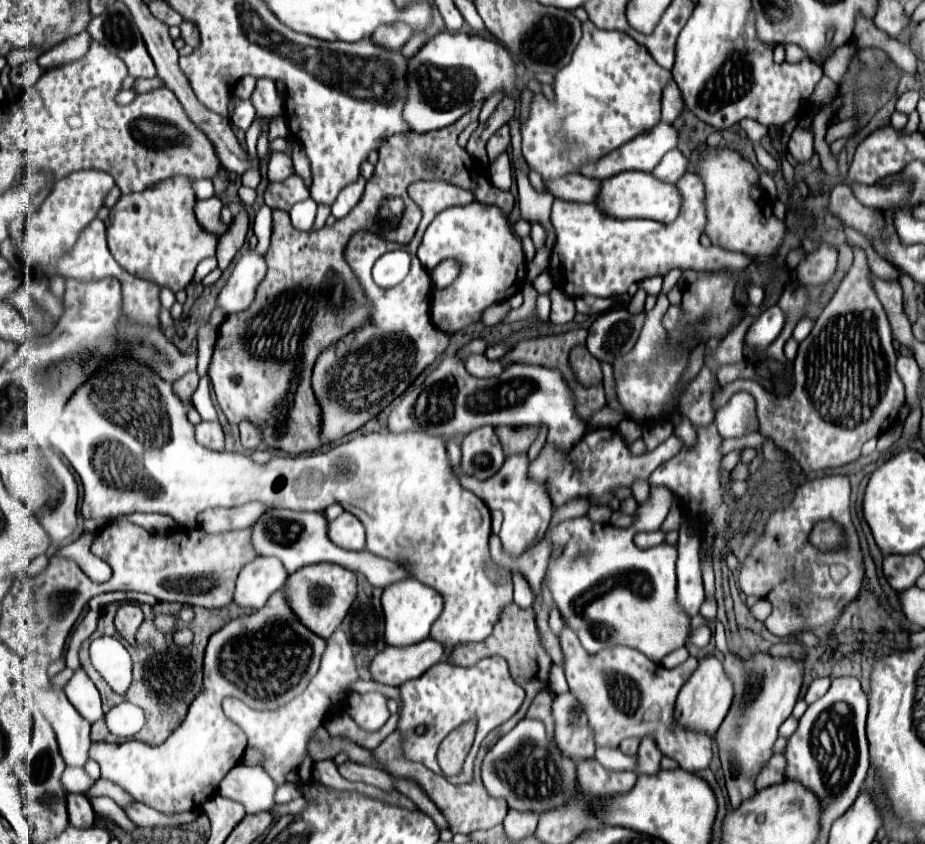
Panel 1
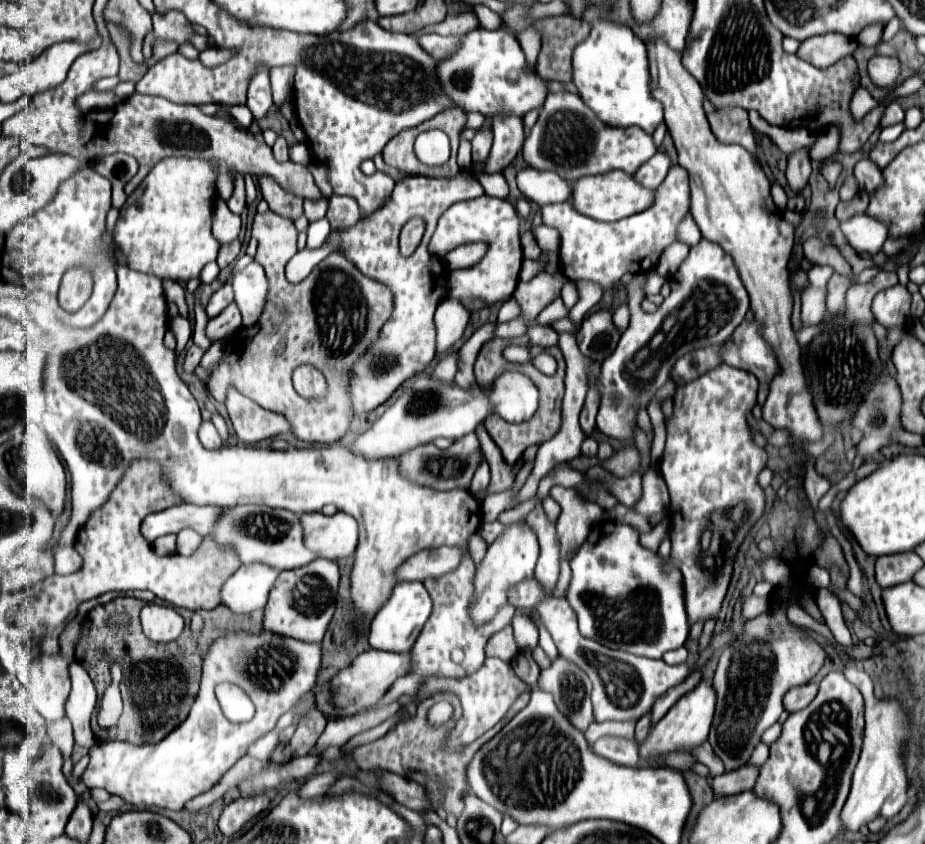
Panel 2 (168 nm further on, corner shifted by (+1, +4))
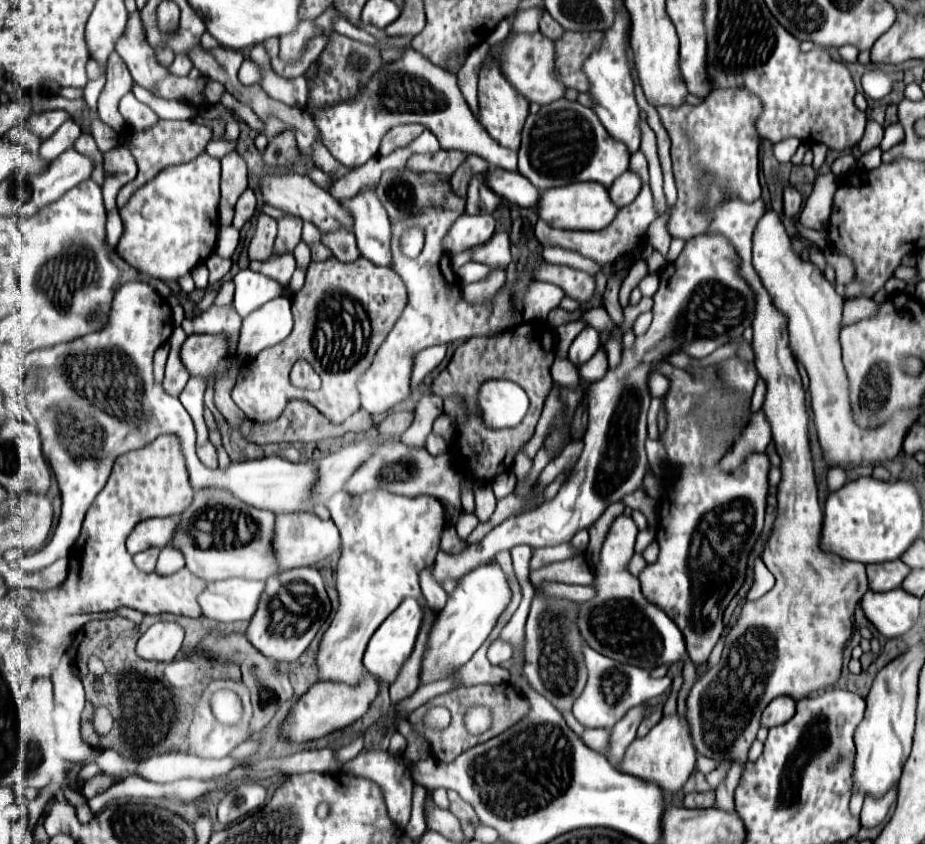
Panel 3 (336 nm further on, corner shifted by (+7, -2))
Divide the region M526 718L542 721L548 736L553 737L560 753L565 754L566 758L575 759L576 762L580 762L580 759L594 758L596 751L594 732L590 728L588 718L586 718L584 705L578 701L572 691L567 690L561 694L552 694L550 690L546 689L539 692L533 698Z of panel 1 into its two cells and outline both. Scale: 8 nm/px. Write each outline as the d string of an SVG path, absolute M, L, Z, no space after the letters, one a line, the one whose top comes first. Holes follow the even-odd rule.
M548 689L539 692L538 695L533 698L533 702L531 702L531 706L529 706L526 714L526 718L539 719L542 721L549 737L554 736L554 719L551 711L553 697L554 694Z
M570 690L554 694L551 711L554 719L553 739L560 753L565 754L566 758L575 759L576 762L594 758L594 732L586 718L586 709L576 695Z

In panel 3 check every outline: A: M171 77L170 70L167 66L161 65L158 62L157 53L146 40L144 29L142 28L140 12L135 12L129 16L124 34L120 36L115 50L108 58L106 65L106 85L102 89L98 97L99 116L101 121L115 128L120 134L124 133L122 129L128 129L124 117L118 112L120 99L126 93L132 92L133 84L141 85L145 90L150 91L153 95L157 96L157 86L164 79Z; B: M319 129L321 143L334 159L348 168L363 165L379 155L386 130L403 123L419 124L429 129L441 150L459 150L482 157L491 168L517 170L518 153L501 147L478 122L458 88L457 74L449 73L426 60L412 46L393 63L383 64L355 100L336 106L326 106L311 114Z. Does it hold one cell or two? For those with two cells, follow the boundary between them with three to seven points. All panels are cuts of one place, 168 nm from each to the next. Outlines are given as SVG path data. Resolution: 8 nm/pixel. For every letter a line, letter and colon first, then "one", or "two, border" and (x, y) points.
A: two, border (115, 50), (125, 66), (135, 82)
B: one

